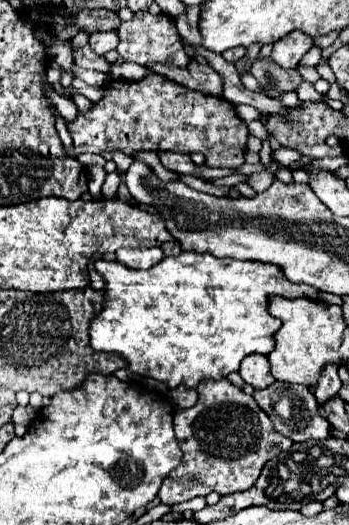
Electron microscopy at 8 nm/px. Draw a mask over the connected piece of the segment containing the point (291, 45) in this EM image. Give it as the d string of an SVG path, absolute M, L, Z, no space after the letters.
M290 32L284 40L278 40L272 50L272 60L282 68L296 68L300 58L314 46L314 38L304 32Z

